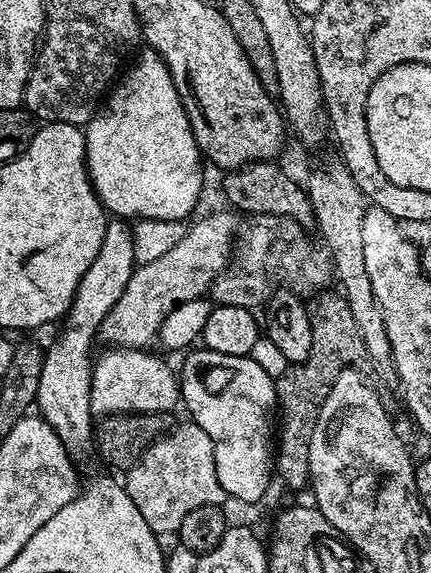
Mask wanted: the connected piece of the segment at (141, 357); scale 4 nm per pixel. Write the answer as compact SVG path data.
M110 347L92 361L91 410L94 417L120 416L127 412L168 412L178 407L181 390L179 376L165 360L140 348Z

